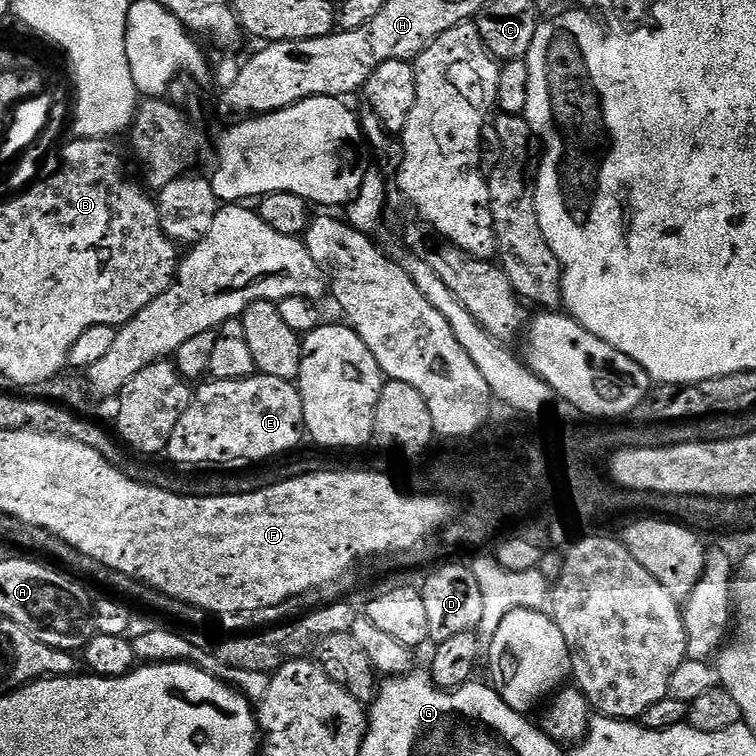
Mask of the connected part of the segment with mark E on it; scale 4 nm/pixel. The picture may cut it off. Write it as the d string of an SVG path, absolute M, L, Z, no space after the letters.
M259 374L241 380L209 379L195 389L186 414L178 418L166 456L176 466L232 466L235 460L268 462L298 447L305 432L302 398L293 381Z

